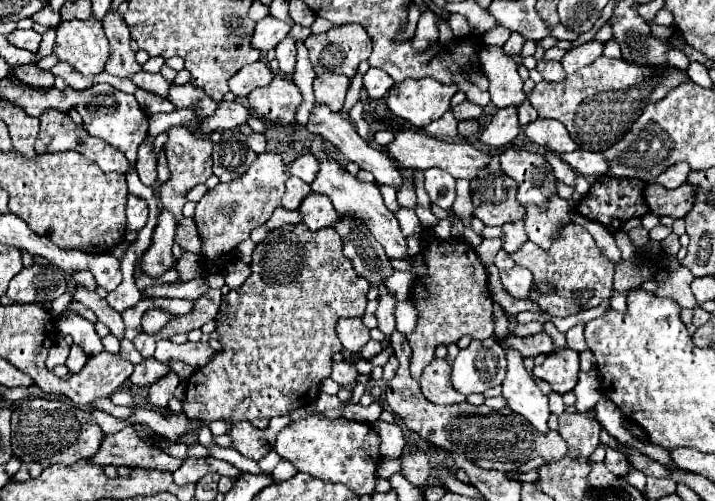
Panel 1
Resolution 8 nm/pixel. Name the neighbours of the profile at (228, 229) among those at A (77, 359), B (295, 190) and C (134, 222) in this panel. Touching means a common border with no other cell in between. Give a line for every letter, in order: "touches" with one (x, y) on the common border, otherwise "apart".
A: apart
B: touches (284, 190)
C: apart

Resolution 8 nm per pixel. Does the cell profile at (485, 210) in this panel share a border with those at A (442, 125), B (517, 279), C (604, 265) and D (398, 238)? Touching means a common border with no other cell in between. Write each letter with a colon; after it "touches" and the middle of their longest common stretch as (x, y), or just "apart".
A: apart
B: apart
C: apart
D: apart

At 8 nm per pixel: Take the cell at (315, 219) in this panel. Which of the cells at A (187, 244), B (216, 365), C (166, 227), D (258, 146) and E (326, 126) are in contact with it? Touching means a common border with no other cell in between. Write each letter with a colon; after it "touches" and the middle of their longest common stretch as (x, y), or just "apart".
A: apart
B: touches (312, 229)
C: apart
D: apart
E: apart

